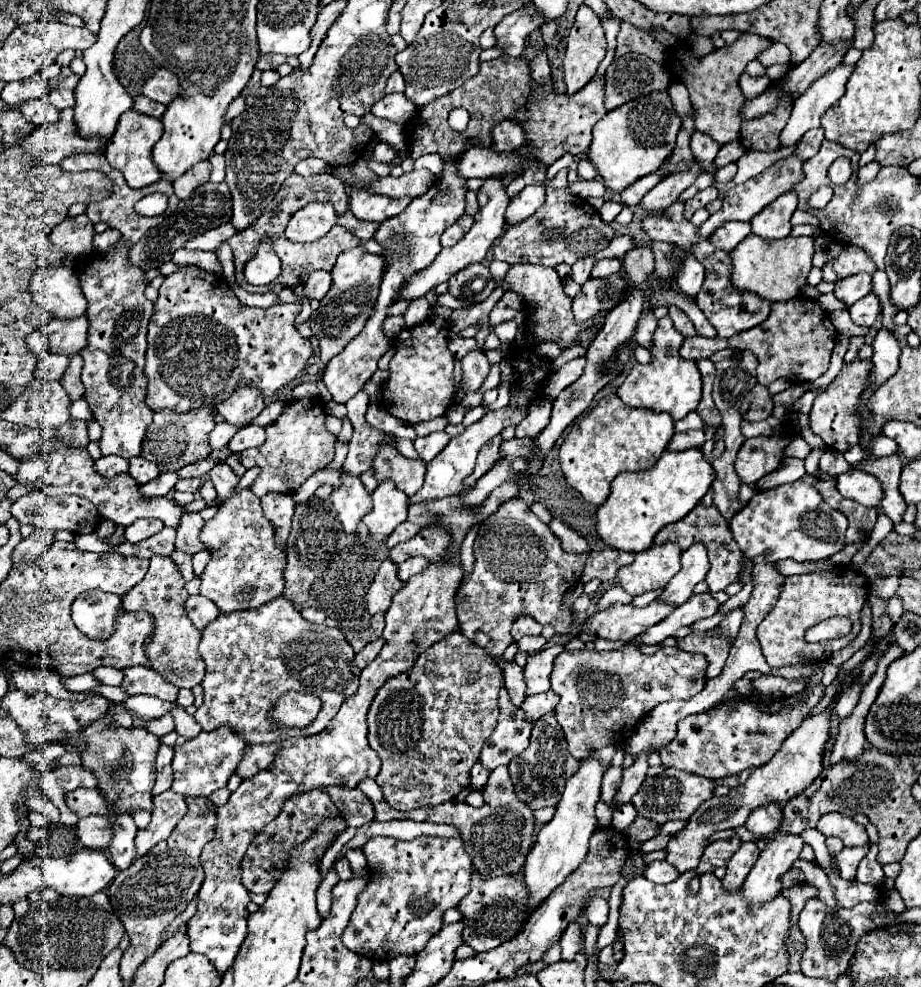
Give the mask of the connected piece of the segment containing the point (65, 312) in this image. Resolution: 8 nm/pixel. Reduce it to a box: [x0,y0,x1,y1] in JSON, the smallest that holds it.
[29,268,87,320]

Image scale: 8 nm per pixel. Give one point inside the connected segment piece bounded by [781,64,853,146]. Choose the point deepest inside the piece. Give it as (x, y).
(826, 90)

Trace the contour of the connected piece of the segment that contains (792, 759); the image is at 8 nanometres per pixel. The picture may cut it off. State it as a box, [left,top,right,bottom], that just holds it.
[665,708,831,872]

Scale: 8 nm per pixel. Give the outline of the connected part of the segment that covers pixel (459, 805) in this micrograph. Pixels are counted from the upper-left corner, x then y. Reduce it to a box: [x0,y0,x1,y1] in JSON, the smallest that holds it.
[359,768,535,878]

